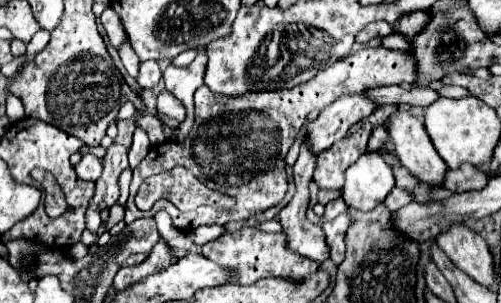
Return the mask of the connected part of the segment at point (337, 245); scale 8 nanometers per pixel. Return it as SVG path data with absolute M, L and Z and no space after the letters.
M347 212L339 214L331 222L321 222L321 228L325 228L325 234L327 234L327 240L329 240L331 260L335 264L341 264L343 258L345 258L345 234L347 234L347 228L351 224L353 224L353 218Z

